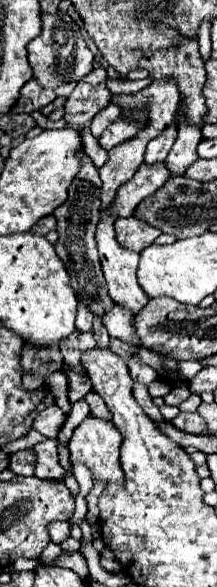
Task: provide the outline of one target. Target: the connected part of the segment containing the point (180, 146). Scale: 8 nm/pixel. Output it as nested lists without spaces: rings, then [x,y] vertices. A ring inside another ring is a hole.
[[[183,118],[177,122],[179,128],[179,136],[171,148],[171,152],[165,158],[165,166],[169,166],[171,178],[173,176],[183,176],[187,166],[193,164],[199,156],[197,156],[197,144],[201,142],[201,126],[193,126],[187,124]]]

